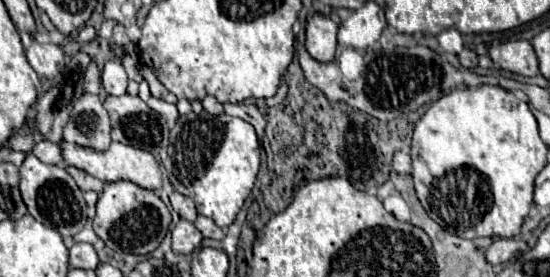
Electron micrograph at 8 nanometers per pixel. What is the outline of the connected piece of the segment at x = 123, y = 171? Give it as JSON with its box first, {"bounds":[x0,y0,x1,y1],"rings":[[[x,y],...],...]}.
{"bounds":[61,140,161,192],"rings":[[[65,140],[61,142],[61,148],[63,148],[63,162],[65,164],[75,166],[79,170],[85,170],[87,174],[91,174],[91,176],[95,176],[95,178],[99,178],[103,182],[129,180],[129,182],[135,182],[141,188],[147,188],[147,190],[153,190],[153,192],[161,190],[161,170],[159,170],[159,164],[153,158],[153,154],[149,154],[147,150],[139,150],[139,148],[121,144],[121,142],[111,142],[109,150],[97,152],[97,150],[91,150],[91,148],[69,144]]]}

